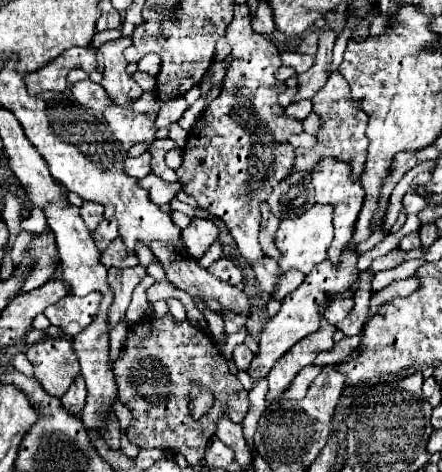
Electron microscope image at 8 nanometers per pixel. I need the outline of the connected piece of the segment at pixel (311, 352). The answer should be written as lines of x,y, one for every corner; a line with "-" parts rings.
321,316
320,327
315,334
305,336
291,350
287,350
283,358
279,358
275,362
275,366
271,368
271,372
267,376
269,392
283,392
283,390
287,390
287,384
293,382
293,378
297,376
297,372
303,366
313,364
319,352
331,350
335,344
333,336
336,330
334,325

